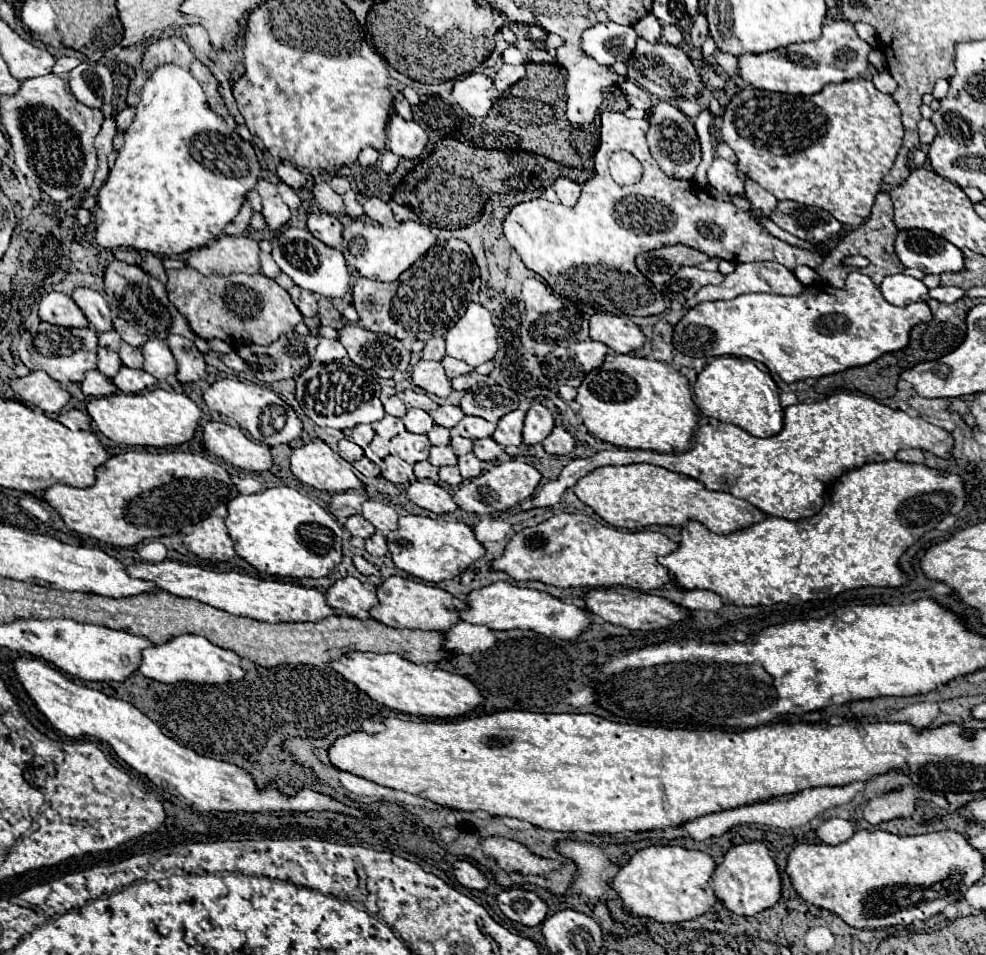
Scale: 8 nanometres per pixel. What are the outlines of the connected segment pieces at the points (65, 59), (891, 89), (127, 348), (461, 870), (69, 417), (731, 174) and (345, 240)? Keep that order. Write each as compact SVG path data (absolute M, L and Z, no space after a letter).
M62 56L56 60L56 64L52 66L54 74L62 74L62 72L70 72L74 66L78 66L80 60L78 58L70 58L70 56Z
M884 72L884 74L874 74L872 82L874 82L874 86L876 86L880 92L886 92L886 94L894 94L894 92L896 92L896 82L894 82L894 78L892 78L888 72Z
M122 342L118 354L120 354L124 366L128 366L128 368L142 368L142 364L144 364L142 350L140 348L134 348L134 346L126 344L126 342Z
M468 860L454 862L454 876L458 878L458 882L464 888L470 888L470 890L484 890L484 888L488 888L486 876L474 864L470 864Z
M64 410L58 414L58 422L62 422L70 430L90 430L88 414L80 410Z
M716 158L708 170L708 180L710 186L714 186L720 192L728 192L728 194L744 194L744 182L736 172L736 166Z
M352 220L350 224L344 226L340 250L346 262L352 268L356 268L362 276L380 282L394 282L434 244L436 244L436 236L428 226L420 222L408 220L408 222L400 222L398 226L380 226L378 222L370 222L370 220Z

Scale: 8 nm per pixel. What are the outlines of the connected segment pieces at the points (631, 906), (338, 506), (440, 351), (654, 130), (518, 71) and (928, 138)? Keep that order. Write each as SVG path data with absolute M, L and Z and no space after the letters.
M648 846L620 868L614 878L614 890L634 916L648 916L658 922L684 922L706 914L718 902L710 886L714 870L716 860L706 852L680 846Z
M340 492L340 494L332 496L332 500L328 504L328 510L330 510L330 514L336 516L336 520L340 524L344 524L348 516L362 512L362 502L364 500L366 498L358 492Z
M432 338L426 342L424 350L422 350L422 358L424 360L436 360L440 362L446 354L446 348L444 348L444 338Z
M660 100L658 104L652 106L648 122L650 122L650 128L646 132L646 140L652 156L656 158L664 174L670 178L692 180L696 166L700 164L700 140L692 120L686 114L682 114L676 106L672 106L668 100Z
M504 64L504 66L500 68L500 72L494 74L494 88L496 88L498 92L504 92L504 90L508 90L514 82L518 82L522 76L524 76L524 66L508 66L508 64Z
M920 120L918 122L918 128L920 128L920 142L922 144L930 144L934 138L936 138L936 126L932 120Z

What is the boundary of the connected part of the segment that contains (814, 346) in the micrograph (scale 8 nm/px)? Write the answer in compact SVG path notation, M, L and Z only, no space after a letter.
M858 282L856 286L850 290L848 288L832 288L828 284L814 284L814 286L806 286L806 290L800 294L800 296L778 296L778 294L742 294L738 298L732 298L732 300L716 300L716 302L700 302L698 306L690 308L686 312L686 316L676 324L674 328L674 348L688 354L688 356L694 356L694 358L710 358L710 356L724 356L724 354L730 354L730 356L746 356L750 360L756 360L756 362L762 362L768 366L770 372L778 374L784 382L796 382L796 380L806 380L806 378L820 378L820 376L828 376L828 374L836 374L836 372L842 372L842 370L848 370L848 368L854 368L854 366L864 366L864 364L870 364L874 362L876 358L880 358L882 354L886 352L896 352L896 350L902 350L908 346L908 336L910 336L910 330L916 326L916 324L922 324L922 322L930 322L932 320L932 312L928 308L926 302L914 302L914 304L908 304L904 308L898 308L898 306L892 306L888 304L882 294L878 292L878 286L876 286L876 292L866 292L864 296L860 296L858 292Z

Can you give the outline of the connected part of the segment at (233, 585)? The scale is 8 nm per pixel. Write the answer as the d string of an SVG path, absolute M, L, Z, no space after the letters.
M170 560L158 564L136 562L128 566L128 574L132 574L134 578L152 580L168 594L180 598L194 598L214 608L226 610L230 614L238 614L262 622L318 622L322 618L336 616L336 610L326 604L326 596L320 590L304 588L298 584L280 582L272 578L254 578L238 572L214 572L200 566L188 566Z

